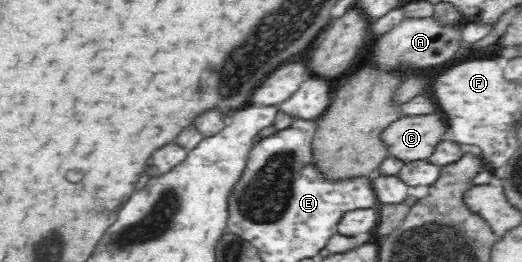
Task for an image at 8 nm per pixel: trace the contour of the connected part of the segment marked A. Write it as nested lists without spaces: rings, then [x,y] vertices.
[[[405,17],[396,25],[396,28],[384,34],[378,44],[376,44],[376,61],[380,64],[397,65],[404,62],[408,66],[418,66],[418,68],[426,68],[426,66],[436,66],[442,64],[450,58],[454,58],[454,54],[465,48],[462,40],[462,25],[442,24],[438,18],[429,17]]]

